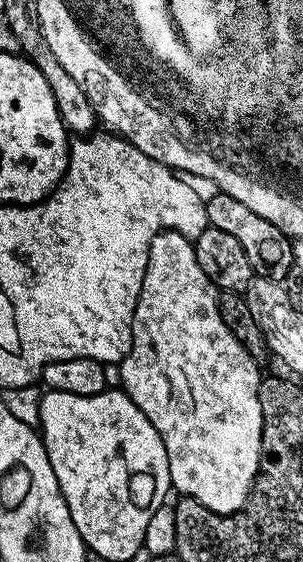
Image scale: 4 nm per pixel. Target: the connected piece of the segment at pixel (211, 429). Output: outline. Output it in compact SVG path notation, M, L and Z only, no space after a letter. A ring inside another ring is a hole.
M167 230L158 233L156 238L152 238L152 246L148 250L148 266L134 311L134 341L130 347L130 353L120 361L120 369L122 368L120 388L132 398L132 402L136 402L136 406L146 415L148 422L152 422L152 426L156 426L156 430L164 442L164 450L168 454L168 470L173 491L179 492L177 494L179 497L195 500L200 502L200 506L213 512L219 512L221 516L227 516L242 509L244 502L250 496L250 488L258 473L260 446L262 445L262 411L258 401L258 387L262 376L260 371L258 372L259 361L254 360L248 354L248 350L244 350L244 346L240 346L240 342L236 342L232 330L228 330L228 326L224 326L224 318L220 314L220 306L218 305L219 295L220 289L210 281L208 274L204 274L204 270L196 258L194 241L191 237Z

